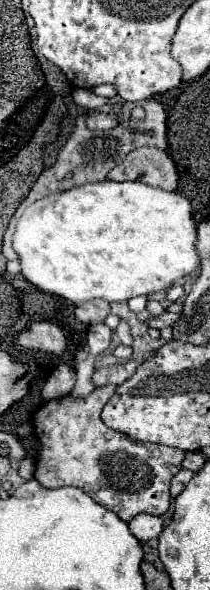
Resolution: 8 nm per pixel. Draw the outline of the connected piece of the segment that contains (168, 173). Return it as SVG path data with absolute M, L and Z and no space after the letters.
M138 147L126 155L110 173L110 181L142 181L164 191L176 191L178 171L168 151L156 147Z

